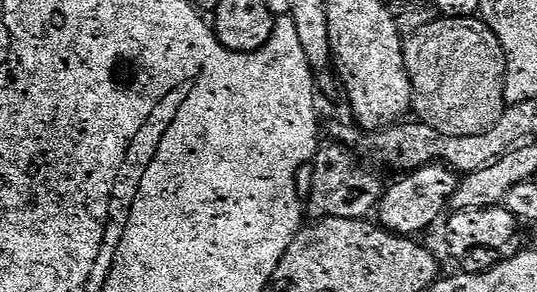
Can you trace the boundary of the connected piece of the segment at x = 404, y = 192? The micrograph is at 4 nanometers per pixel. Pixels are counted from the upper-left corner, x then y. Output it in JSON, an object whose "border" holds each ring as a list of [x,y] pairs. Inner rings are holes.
{"border":[[[440,163],[400,175],[398,179],[396,184],[386,185],[383,197],[379,200],[377,220],[387,231],[412,238],[418,237],[420,235],[418,232],[433,227],[435,223],[436,227],[444,219],[460,182],[460,177],[456,173],[446,164]]]}

